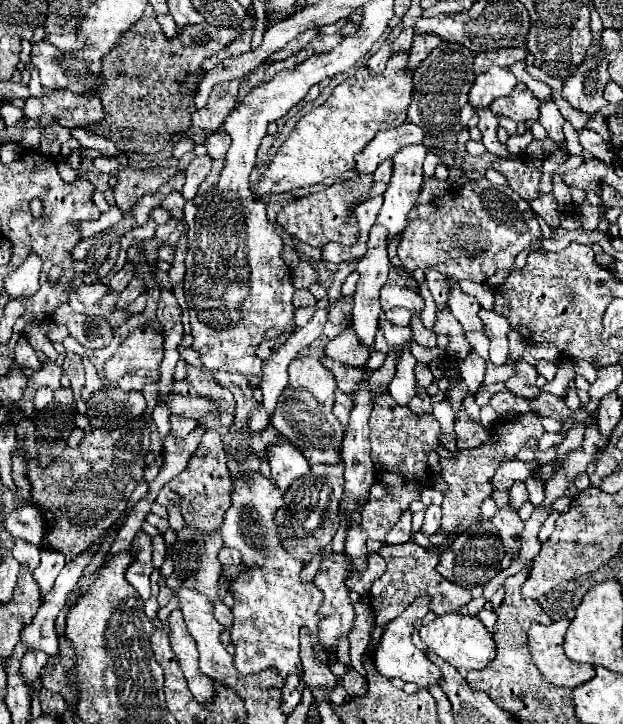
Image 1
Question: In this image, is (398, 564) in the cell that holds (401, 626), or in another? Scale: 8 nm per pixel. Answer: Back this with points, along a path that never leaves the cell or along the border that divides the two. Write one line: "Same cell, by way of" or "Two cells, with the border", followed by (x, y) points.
Two cells, with the border (384, 626), (396, 617), (399, 617), (412, 603), (416, 602), (416, 599), (428, 598), (429, 611)

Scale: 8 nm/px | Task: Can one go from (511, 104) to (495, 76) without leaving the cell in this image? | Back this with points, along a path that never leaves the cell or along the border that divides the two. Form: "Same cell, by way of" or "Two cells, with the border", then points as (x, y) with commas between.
Two cells, with the border (489, 108), (489, 106), (496, 99), (509, 95), (509, 92), (512, 92), (514, 90), (514, 87), (516, 87), (516, 85), (519, 83)

